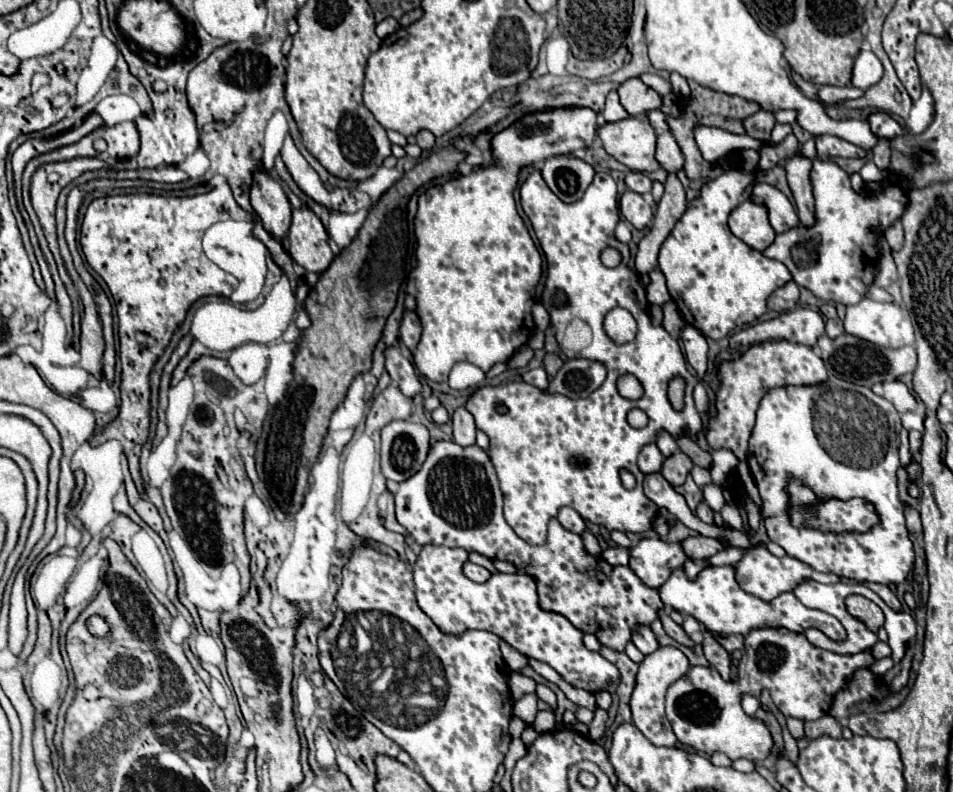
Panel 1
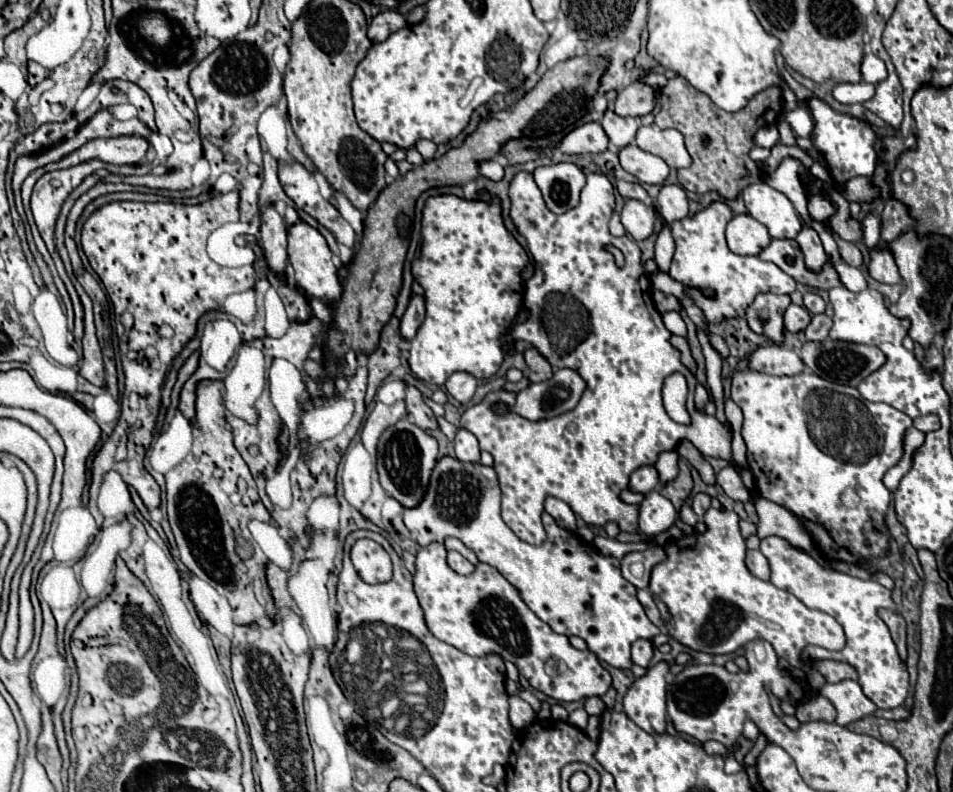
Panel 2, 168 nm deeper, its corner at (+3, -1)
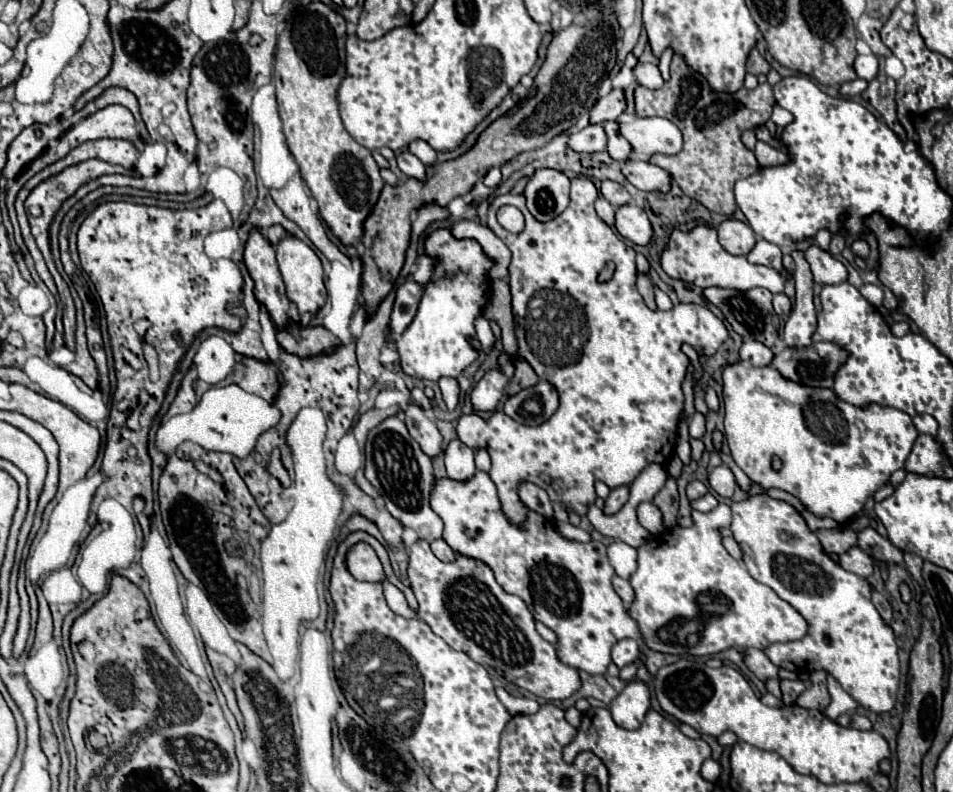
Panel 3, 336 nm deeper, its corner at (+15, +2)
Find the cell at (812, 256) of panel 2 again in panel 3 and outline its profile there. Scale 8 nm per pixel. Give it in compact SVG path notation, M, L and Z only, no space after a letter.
M791 252L795 260L795 310L789 314L789 320L783 328L783 342L789 348L803 348L811 344L811 336L817 326L817 312L813 308L813 276L803 252Z

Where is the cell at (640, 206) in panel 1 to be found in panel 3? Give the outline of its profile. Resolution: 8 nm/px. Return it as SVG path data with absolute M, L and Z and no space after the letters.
M625 204L625 206L617 208L615 220L617 220L615 228L623 238L627 238L639 246L649 244L649 240L653 236L653 228L651 228L651 222L643 208L639 208L635 204Z

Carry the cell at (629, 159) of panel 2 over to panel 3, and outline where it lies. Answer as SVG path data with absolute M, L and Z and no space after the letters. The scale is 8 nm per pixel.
M627 160L623 166L625 178L639 190L643 192L661 192L667 194L671 190L671 174L667 170L661 170L659 166L653 166L649 162L639 162L639 160Z

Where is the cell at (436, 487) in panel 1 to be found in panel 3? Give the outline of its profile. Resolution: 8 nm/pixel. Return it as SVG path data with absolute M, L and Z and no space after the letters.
M477 472L469 482L453 482L449 478L439 480L431 494L431 508L439 514L445 522L443 540L461 556L483 560L493 572L499 586L523 598L535 620L543 622L557 634L557 658L559 662L573 666L577 670L585 670L589 674L605 674L607 666L611 664L611 648L615 642L623 638L639 640L639 626L633 618L629 618L621 598L615 594L611 586L611 578L615 574L613 566L607 560L607 550L601 542L573 542L563 538L555 528L553 522L543 518L541 514L529 510L525 522L515 526L503 514L501 500L497 496L497 488L487 472Z

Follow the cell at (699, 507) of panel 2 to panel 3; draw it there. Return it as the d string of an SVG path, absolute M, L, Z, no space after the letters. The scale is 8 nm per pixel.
M693 480L693 482L689 482L689 486L687 486L687 498L689 498L689 500L701 498L701 496L705 496L707 492L709 492L707 486L705 486L703 482L699 482L699 480Z

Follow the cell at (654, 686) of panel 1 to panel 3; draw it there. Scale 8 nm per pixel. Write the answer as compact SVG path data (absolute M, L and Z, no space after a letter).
M633 680L625 686L625 690L611 702L611 716L617 726L635 730L641 726L647 710L649 710L649 688L641 680Z

